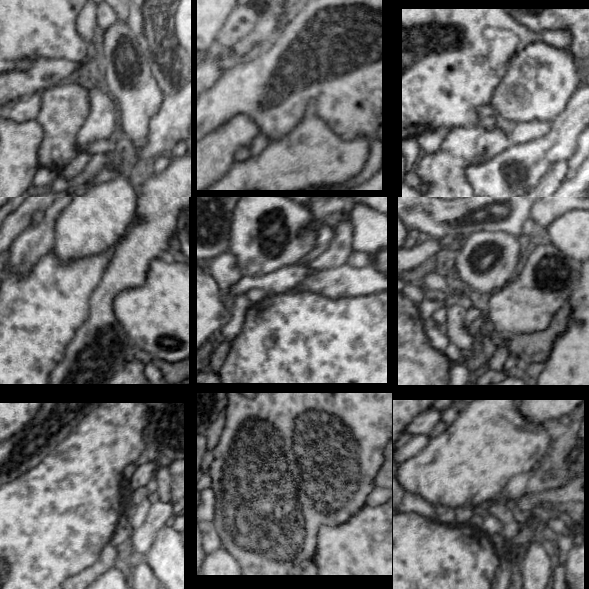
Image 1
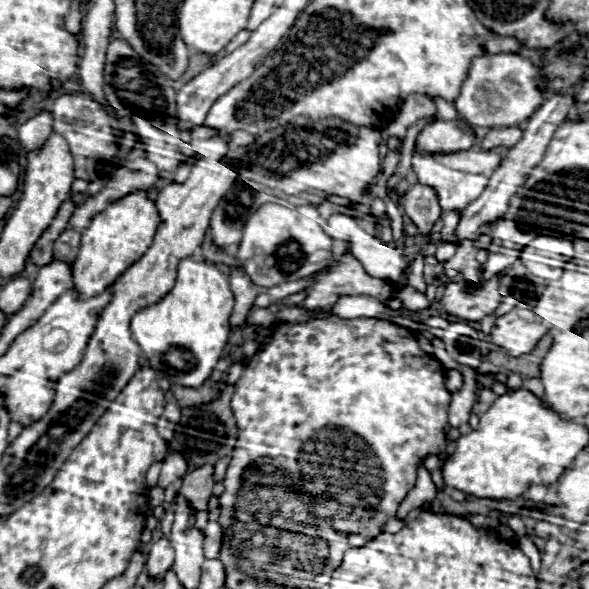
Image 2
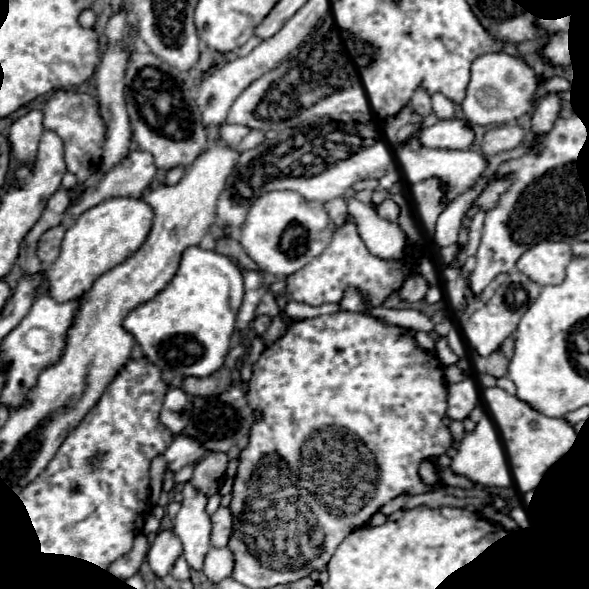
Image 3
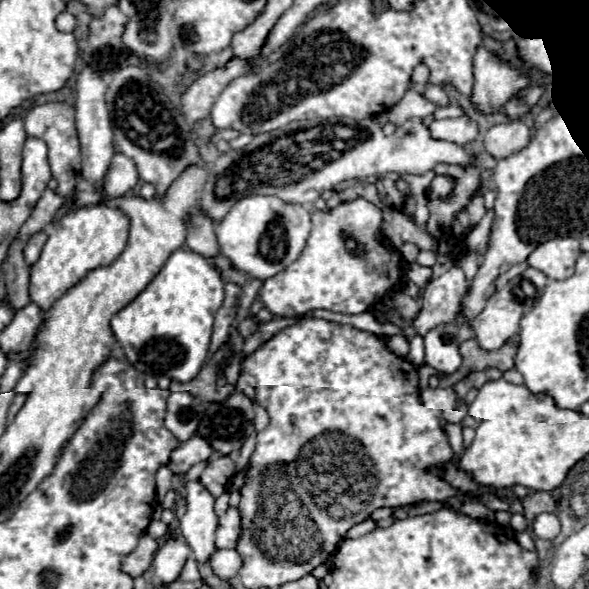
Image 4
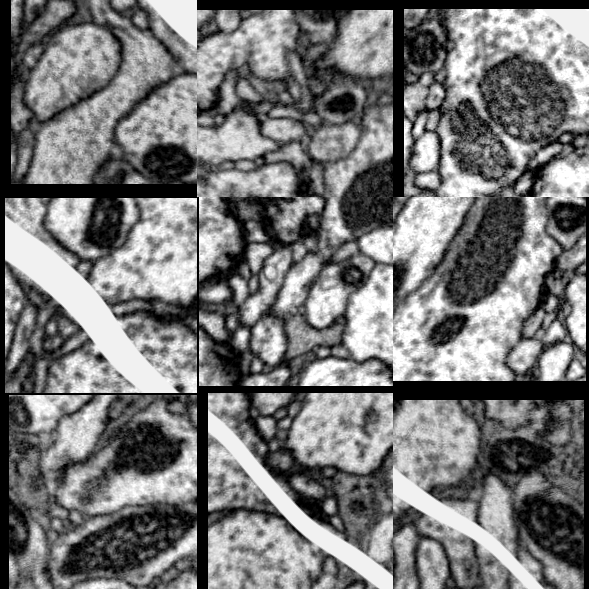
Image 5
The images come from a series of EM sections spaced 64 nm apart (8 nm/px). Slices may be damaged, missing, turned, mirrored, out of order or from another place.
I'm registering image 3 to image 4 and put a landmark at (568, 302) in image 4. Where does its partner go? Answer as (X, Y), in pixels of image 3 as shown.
(560, 309)

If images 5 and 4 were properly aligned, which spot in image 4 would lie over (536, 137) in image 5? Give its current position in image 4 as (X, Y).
(345, 515)

